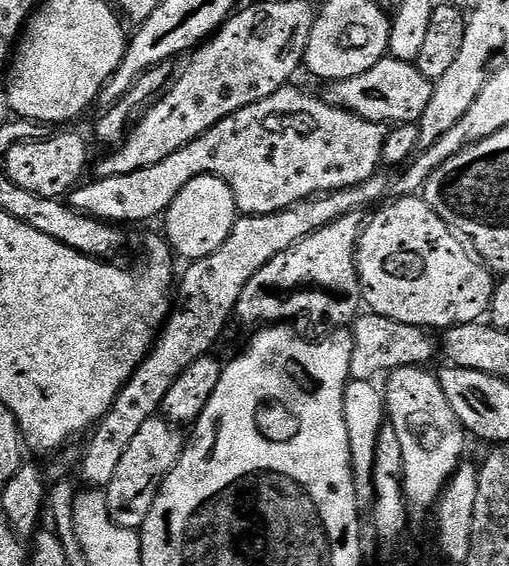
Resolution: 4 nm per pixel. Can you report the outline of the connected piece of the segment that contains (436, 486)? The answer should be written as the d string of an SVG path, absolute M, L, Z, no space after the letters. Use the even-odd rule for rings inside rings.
M402 367L390 372L385 382L385 411L393 429L397 429L397 437L401 437L401 453L405 457L403 493L412 508L430 508L464 458L465 431L445 399L438 378L427 369Z

